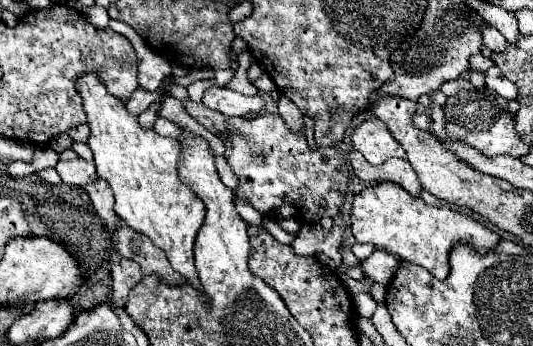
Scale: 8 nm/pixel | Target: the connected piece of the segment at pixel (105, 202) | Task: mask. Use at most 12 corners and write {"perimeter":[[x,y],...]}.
{"perimeter":[[103,179],[87,185],[95,211],[113,233],[119,219]]}

